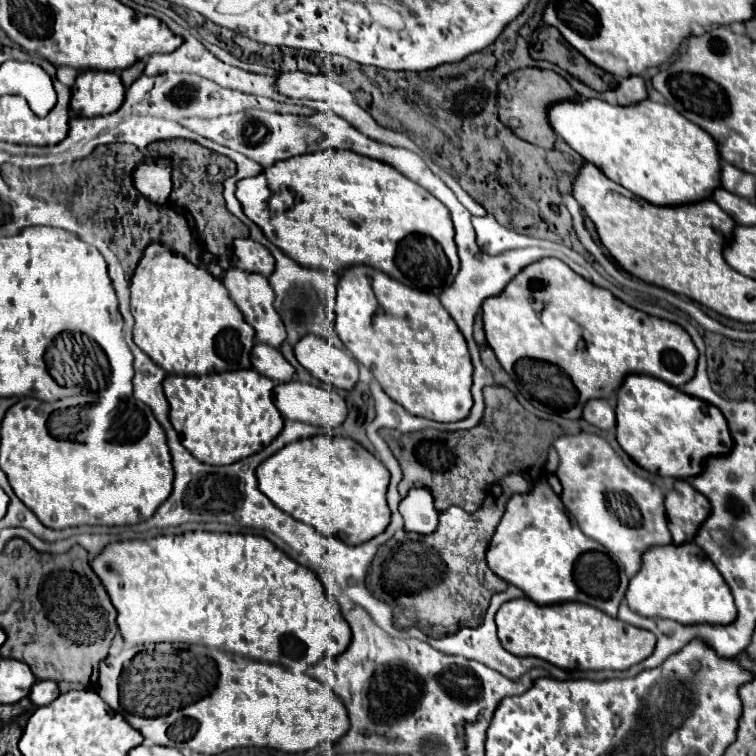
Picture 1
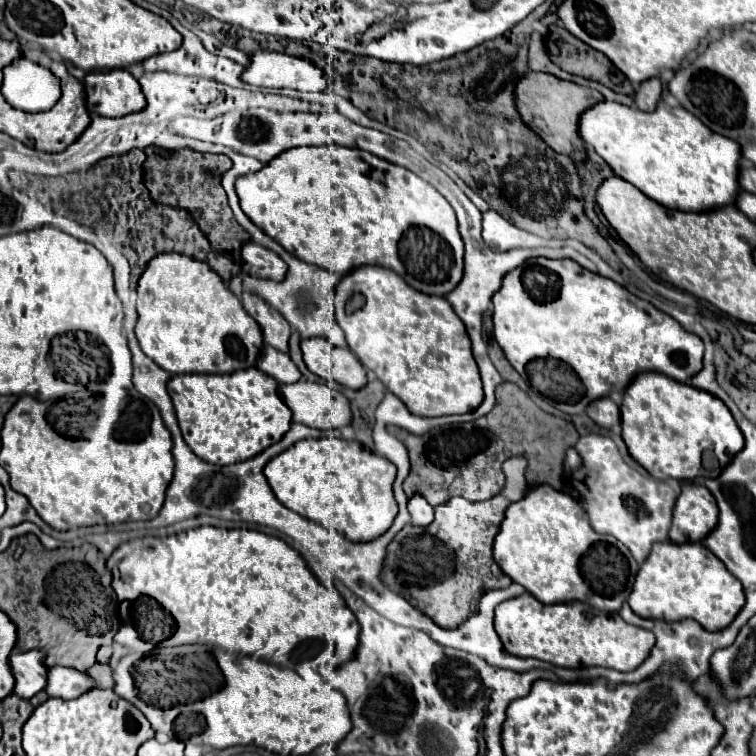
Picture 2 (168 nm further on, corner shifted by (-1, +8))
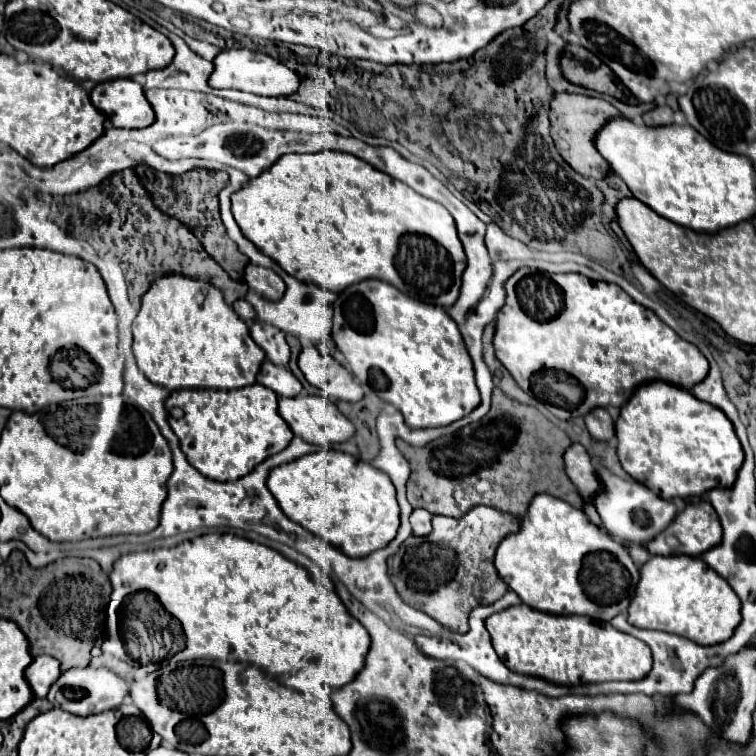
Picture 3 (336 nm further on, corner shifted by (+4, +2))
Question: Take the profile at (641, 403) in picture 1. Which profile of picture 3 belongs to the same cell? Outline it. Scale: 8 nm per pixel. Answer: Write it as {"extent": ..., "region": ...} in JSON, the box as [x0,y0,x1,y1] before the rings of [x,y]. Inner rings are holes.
{"extent":[616,382,744,498],"region":[[[648,382],[636,388],[632,398],[620,408],[616,420],[616,438],[618,438],[618,458],[622,468],[652,492],[670,498],[694,498],[704,492],[720,486],[732,486],[736,472],[744,462],[744,452],[734,434],[732,422],[712,404],[696,400],[688,390],[672,386],[668,382]]]}

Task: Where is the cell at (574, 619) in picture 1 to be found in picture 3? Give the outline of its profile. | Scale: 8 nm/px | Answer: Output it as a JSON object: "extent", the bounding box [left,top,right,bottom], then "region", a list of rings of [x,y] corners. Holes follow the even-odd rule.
{"extent":[486,604,652,686],"region":[[[518,604],[488,616],[486,628],[492,636],[496,654],[512,672],[540,676],[556,684],[572,686],[572,684],[610,682],[610,680],[640,680],[640,676],[646,676],[652,668],[652,654],[648,644],[612,628],[612,624],[608,622],[596,622],[586,616],[556,616],[534,610],[526,604]]]}

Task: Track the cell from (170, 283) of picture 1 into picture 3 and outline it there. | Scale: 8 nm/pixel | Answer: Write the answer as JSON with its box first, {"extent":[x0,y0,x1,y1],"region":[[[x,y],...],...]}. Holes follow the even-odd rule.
{"extent":[132,274,264,390],"region":[[[168,274],[154,280],[148,292],[140,300],[138,316],[132,324],[134,332],[134,356],[142,374],[164,388],[182,390],[182,388],[216,388],[216,390],[234,390],[248,384],[254,384],[256,372],[264,360],[262,348],[250,338],[248,324],[228,306],[222,298],[222,292],[202,280],[194,280],[180,274]]]}

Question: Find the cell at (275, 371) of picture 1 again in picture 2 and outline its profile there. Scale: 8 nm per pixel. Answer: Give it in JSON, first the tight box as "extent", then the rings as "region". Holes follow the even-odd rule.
{"extent":[257,346,301,384],"region":[[[265,346],[261,350],[261,354],[257,358],[257,368],[283,384],[297,382],[301,378],[301,372],[293,364],[293,360],[287,354],[283,354],[271,346]]]}

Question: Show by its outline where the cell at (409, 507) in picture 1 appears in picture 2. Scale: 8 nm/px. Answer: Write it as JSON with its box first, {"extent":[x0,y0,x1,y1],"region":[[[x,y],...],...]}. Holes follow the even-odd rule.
{"extent":[409,494,433,526],"region":[[[419,494],[409,500],[409,512],[413,526],[429,526],[433,522],[433,506]]]}

